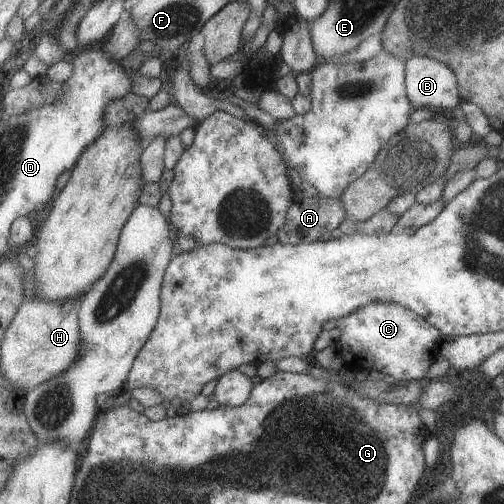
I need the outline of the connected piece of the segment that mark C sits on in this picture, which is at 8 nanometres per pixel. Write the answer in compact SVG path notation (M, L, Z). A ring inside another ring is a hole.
M371 302L356 308L346 317L336 319L336 327L340 334L334 345L346 367L353 372L377 370L395 380L425 381L429 364L439 356L442 334L403 305Z

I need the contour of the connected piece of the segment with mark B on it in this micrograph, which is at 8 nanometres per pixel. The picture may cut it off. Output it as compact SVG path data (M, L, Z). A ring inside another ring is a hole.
M414 56L404 61L405 96L413 110L439 111L445 115L458 106L457 81L445 63Z

